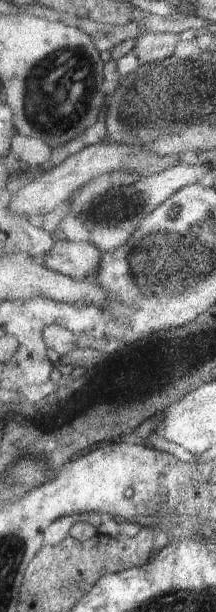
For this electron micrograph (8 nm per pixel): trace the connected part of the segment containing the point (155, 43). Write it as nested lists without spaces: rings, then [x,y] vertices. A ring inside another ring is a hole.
[[[159,32],[142,34],[136,43],[134,53],[141,65],[152,64],[164,58],[170,58],[182,38],[178,33]]]

